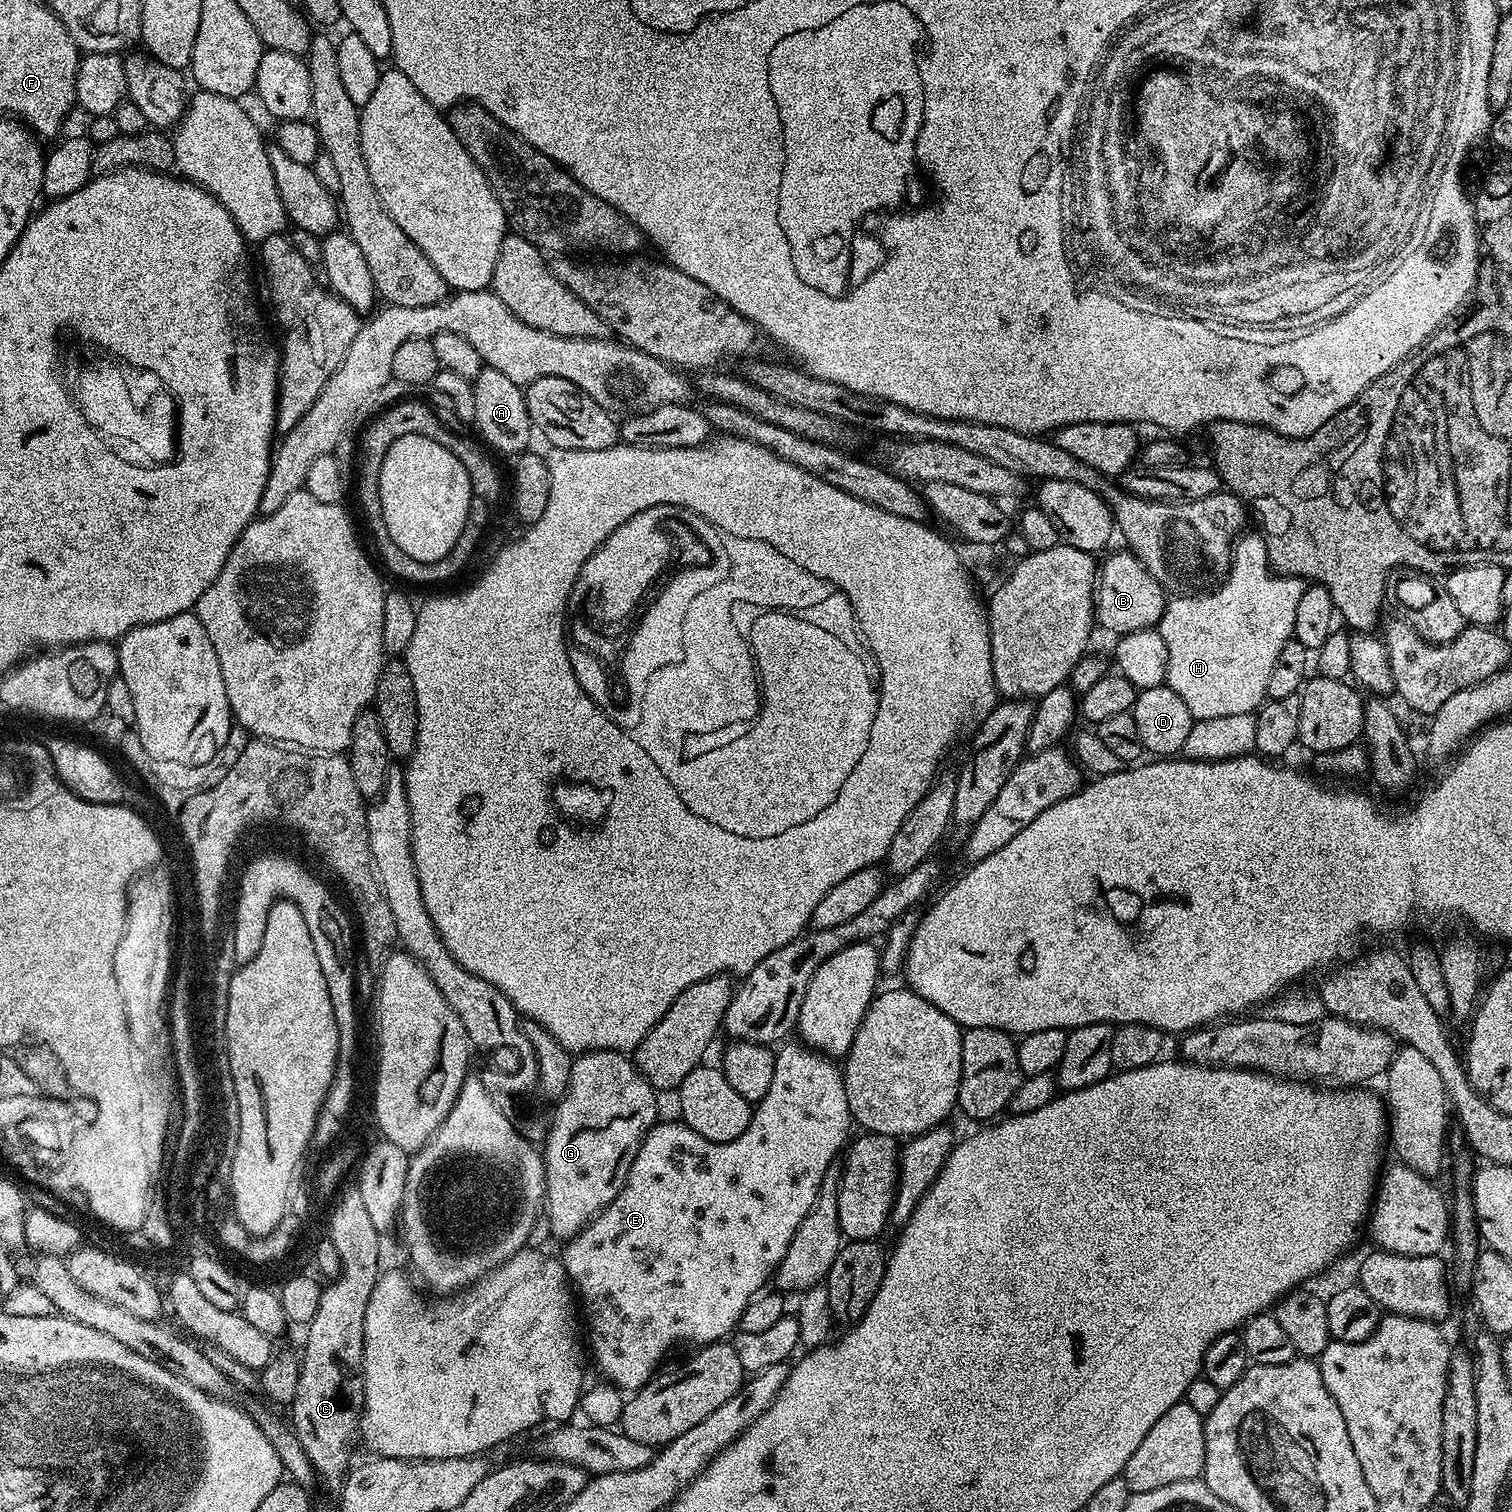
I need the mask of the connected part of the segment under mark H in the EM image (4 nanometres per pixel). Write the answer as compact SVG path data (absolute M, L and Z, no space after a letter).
M1245 533L1239 537L1233 545L1232 562L1228 569L1228 574L1224 581L1212 591L1203 594L1180 594L1171 597L1164 607L1163 616L1158 625L1158 631L1162 634L1163 641L1166 642L1167 648L1167 676L1166 684L1180 696L1184 701L1188 710L1190 710L1195 721L1209 720L1210 718L1230 717L1233 714L1255 713L1262 703L1265 701L1268 692L1271 667L1274 666L1275 659L1278 658L1279 651L1288 640L1293 639L1295 632L1294 620L1297 618L1298 603L1302 600L1302 594L1305 593L1307 583L1294 576L1281 576L1272 572L1271 564L1268 560L1269 547L1266 546L1267 541L1261 535Z

